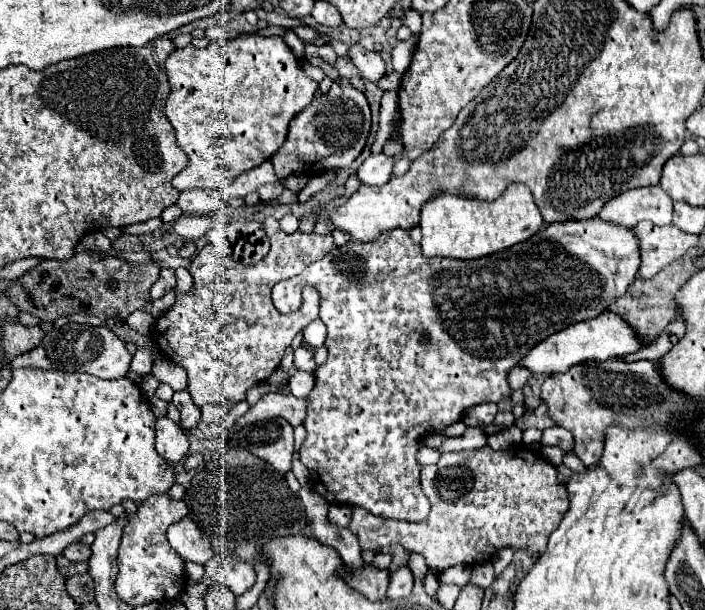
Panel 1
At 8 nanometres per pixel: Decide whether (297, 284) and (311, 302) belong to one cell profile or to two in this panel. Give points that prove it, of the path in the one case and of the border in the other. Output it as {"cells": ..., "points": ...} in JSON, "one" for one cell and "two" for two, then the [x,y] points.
{"cells":"two","points":[[320,319],[321,296],[319,291],[311,286],[305,286],[302,291],[303,303],[301,307],[295,312],[285,314]]}

